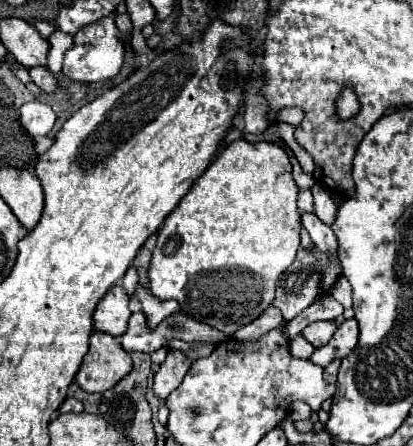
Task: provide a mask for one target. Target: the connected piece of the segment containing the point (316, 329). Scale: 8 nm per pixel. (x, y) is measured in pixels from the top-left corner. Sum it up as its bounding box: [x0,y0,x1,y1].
[302,322,336,348]

